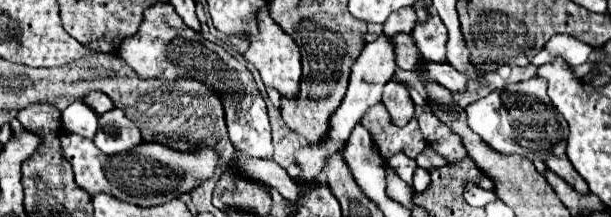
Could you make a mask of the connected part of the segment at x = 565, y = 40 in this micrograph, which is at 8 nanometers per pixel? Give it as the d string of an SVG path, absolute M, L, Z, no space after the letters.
M555 35L549 39L545 49L533 57L533 65L543 65L553 57L561 55L569 65L583 65L587 63L593 47L571 37L571 35Z

